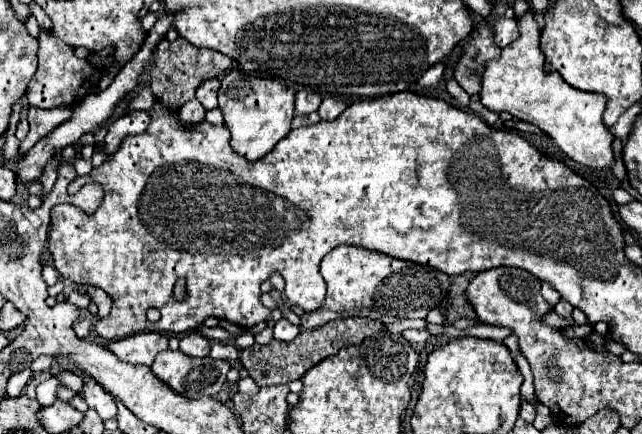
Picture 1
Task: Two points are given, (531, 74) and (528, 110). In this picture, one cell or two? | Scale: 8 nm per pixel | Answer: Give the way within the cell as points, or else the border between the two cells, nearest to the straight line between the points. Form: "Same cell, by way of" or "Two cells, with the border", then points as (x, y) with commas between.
Same cell, by way of (521, 104)

